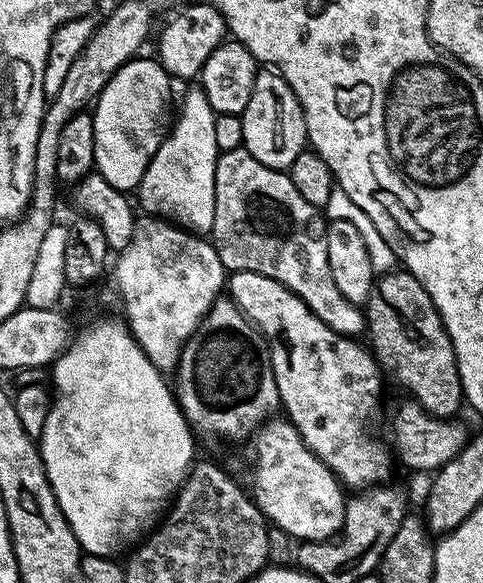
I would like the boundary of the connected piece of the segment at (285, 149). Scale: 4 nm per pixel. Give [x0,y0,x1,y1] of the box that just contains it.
[241,70,309,171]

